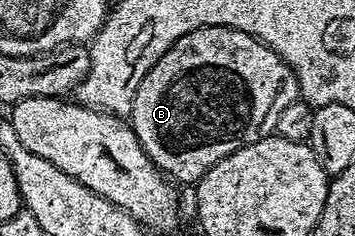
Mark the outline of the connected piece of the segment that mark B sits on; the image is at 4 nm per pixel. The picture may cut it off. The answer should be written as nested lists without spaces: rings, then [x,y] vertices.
[[[202,27],[193,33],[185,33],[185,37],[178,39],[156,61],[153,69],[149,69],[149,73],[145,73],[145,77],[141,81],[141,85],[137,85],[137,93],[133,97],[129,125],[135,131],[141,149],[151,158],[153,165],[167,176],[168,180],[174,181],[176,184],[195,185],[213,165],[217,165],[217,161],[229,157],[229,153],[233,153],[245,145],[253,145],[253,141],[261,141],[266,135],[272,134],[277,125],[277,117],[281,117],[285,105],[296,102],[299,98],[297,77],[291,72],[291,66],[272,47],[267,47],[261,40],[254,39],[253,36],[240,31],[235,31],[232,27]]]

